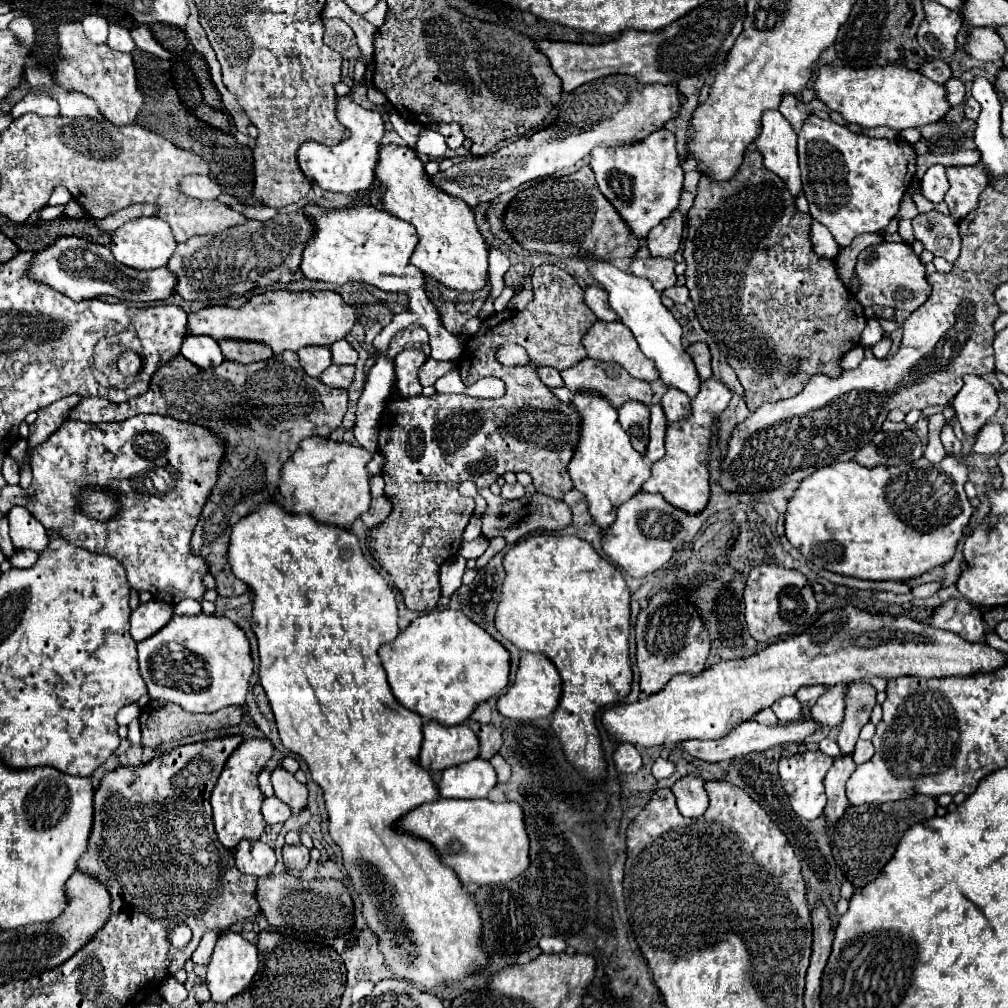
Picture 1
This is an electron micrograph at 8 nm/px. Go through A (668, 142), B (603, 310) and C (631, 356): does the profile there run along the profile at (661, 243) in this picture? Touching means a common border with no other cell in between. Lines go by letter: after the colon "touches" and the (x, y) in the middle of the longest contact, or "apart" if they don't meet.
A: touches (659, 223)
B: apart
C: apart

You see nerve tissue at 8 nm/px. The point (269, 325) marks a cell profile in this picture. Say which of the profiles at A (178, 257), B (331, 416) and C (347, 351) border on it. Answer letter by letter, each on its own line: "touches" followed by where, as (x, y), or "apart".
A: touches (265, 291)
B: touches (284, 351)
C: touches (337, 340)

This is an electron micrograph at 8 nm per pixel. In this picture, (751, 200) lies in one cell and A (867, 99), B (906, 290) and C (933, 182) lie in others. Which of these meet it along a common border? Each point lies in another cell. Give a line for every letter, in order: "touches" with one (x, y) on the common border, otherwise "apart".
A: apart
B: touches (859, 301)
C: apart

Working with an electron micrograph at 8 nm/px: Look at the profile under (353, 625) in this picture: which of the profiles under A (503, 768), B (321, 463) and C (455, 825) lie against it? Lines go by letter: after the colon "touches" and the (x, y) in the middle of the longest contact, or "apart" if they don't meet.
A: apart
B: touches (310, 516)
C: touches (430, 842)

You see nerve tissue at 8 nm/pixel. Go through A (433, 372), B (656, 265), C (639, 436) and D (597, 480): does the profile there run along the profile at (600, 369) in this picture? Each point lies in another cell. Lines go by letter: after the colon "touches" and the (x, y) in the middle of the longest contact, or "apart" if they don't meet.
A: apart
B: apart
C: touches (633, 399)
D: touches (598, 395)

